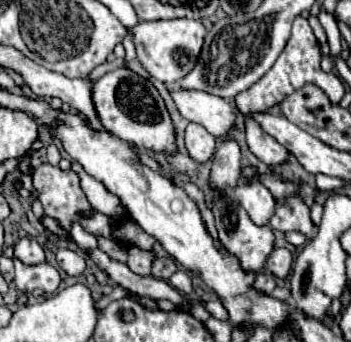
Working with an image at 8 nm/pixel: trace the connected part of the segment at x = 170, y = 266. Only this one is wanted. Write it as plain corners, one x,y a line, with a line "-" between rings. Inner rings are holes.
170,256
156,258
156,260
152,262
152,276
154,276
154,278
168,280
174,272
176,272
176,262
174,262

